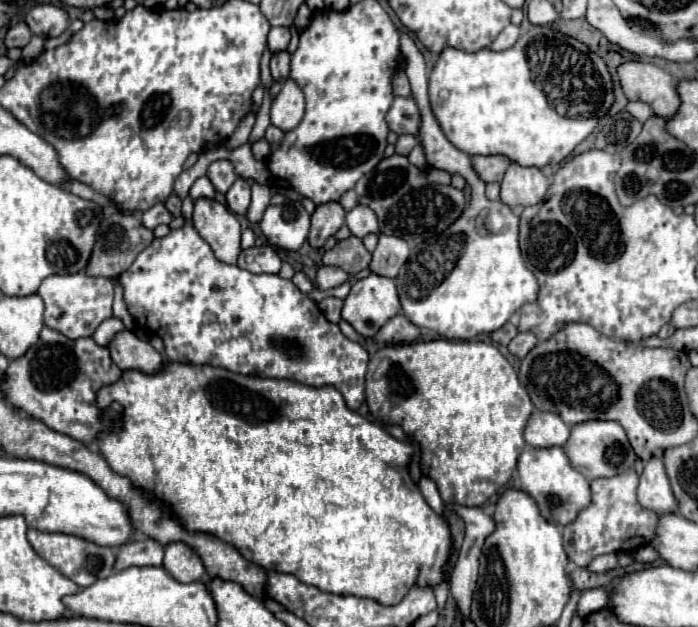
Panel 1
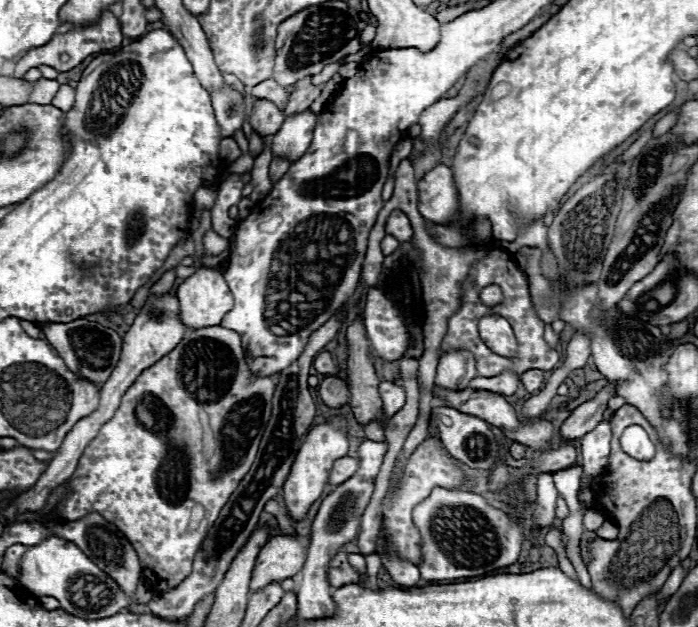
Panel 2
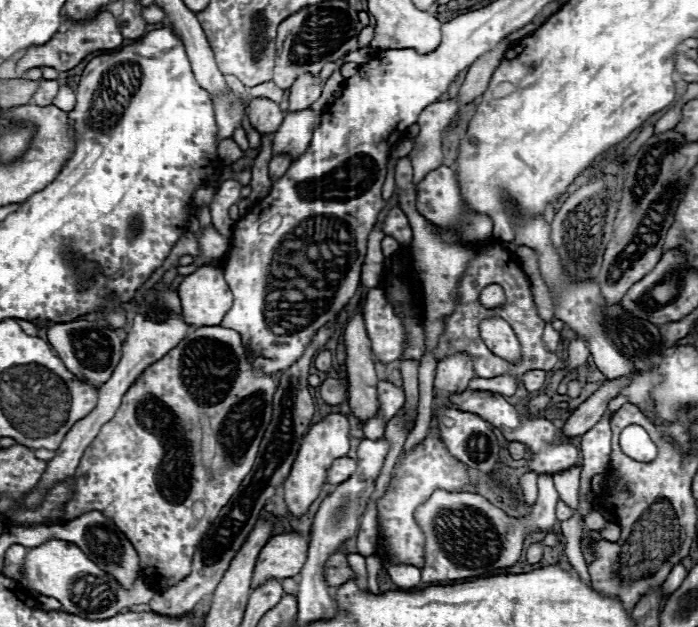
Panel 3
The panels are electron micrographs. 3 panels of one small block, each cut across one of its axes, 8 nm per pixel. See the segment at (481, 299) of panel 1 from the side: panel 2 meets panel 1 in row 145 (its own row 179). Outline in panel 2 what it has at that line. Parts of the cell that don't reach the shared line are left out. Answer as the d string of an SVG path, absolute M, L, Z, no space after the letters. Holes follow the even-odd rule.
M438 164L418 182L418 210L432 222L452 222L458 214L458 194L452 180L452 170Z

